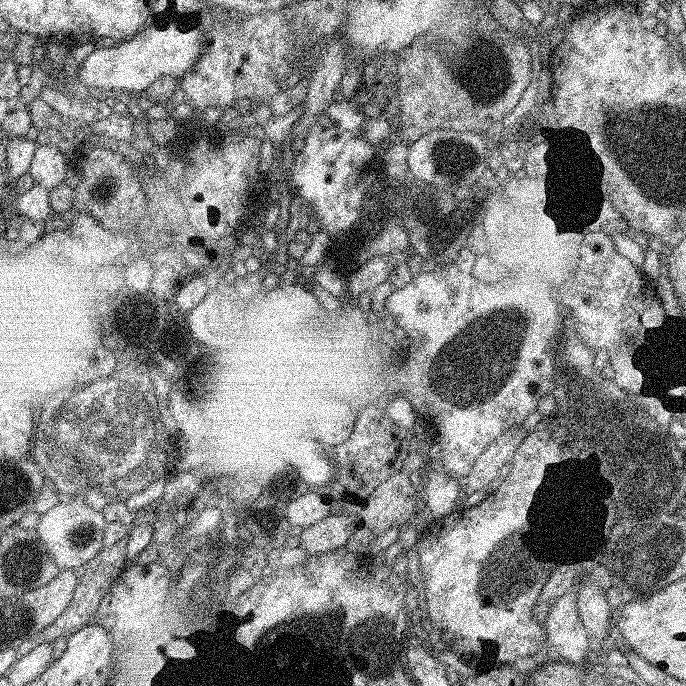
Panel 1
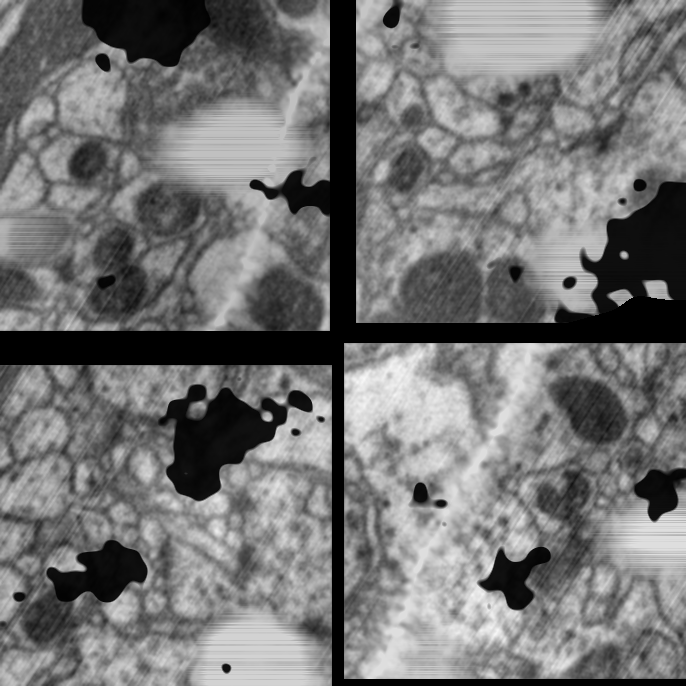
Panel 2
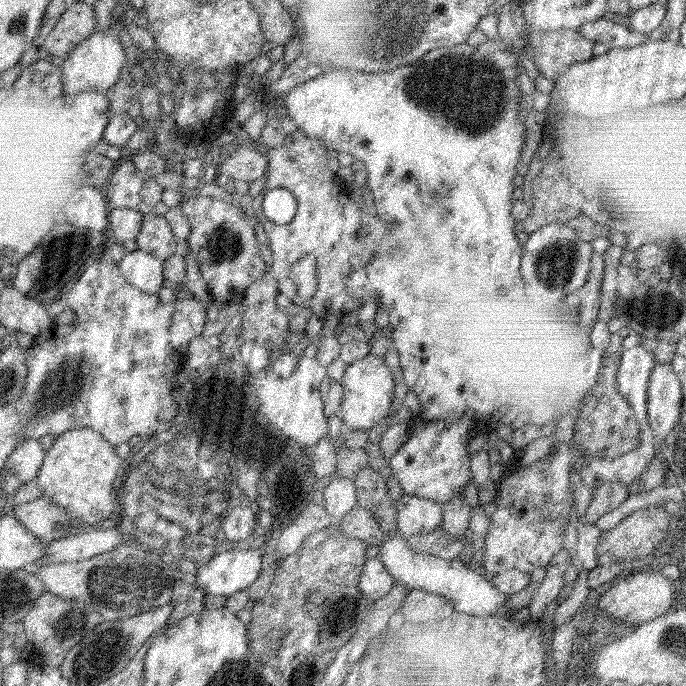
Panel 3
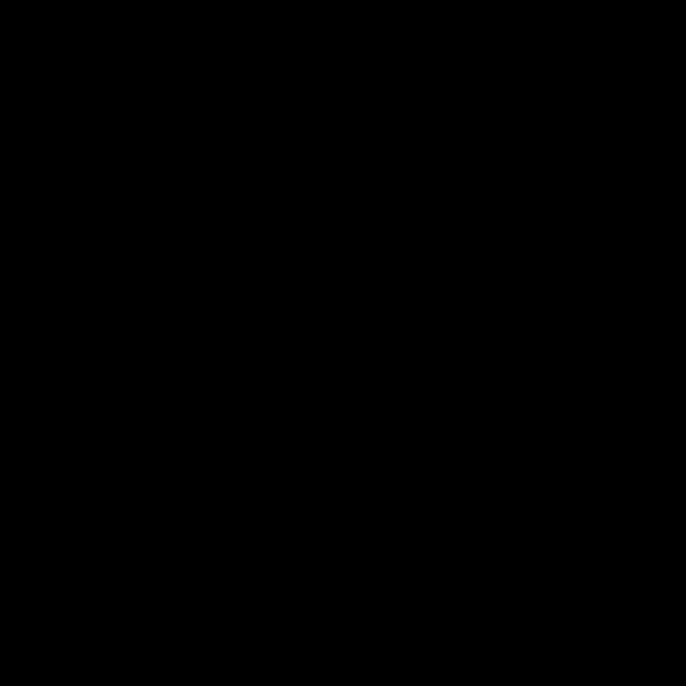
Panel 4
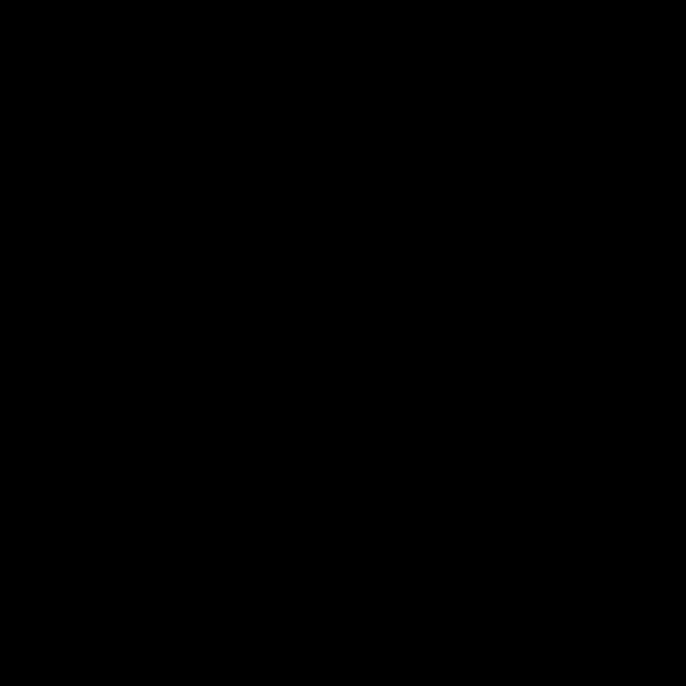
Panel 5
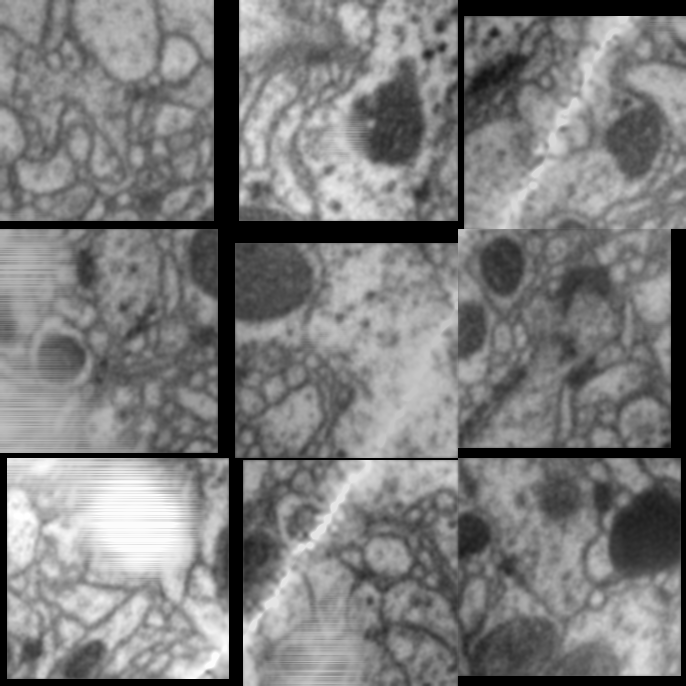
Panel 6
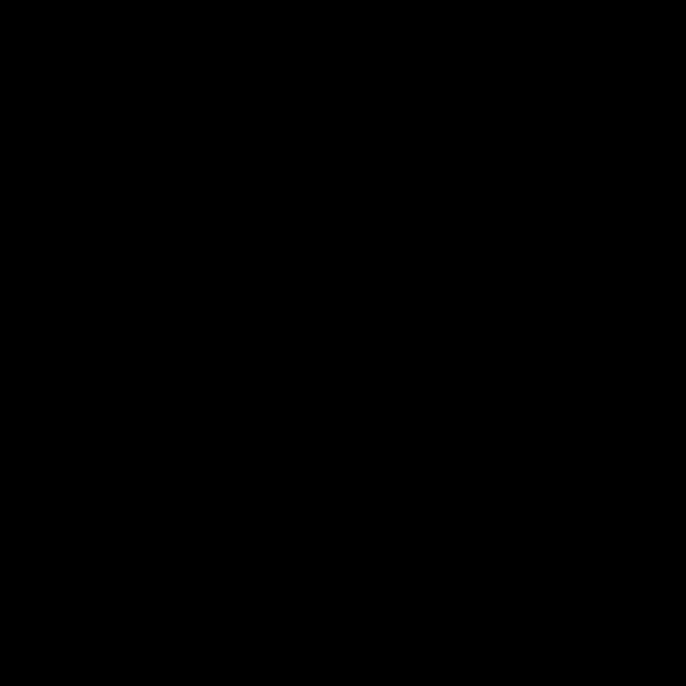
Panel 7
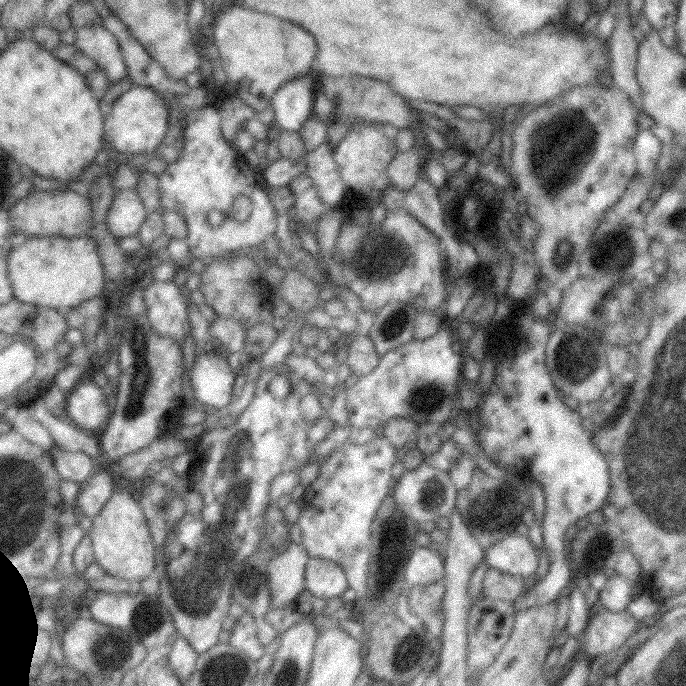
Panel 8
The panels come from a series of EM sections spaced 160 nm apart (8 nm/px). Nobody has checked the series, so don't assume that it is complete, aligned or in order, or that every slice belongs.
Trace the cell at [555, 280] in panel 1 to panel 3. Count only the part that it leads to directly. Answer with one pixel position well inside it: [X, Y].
[664, 401]

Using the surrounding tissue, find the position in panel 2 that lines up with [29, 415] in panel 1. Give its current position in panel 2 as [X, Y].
[121, 89]

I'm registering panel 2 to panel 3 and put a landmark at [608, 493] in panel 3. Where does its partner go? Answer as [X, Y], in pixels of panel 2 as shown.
[656, 22]

